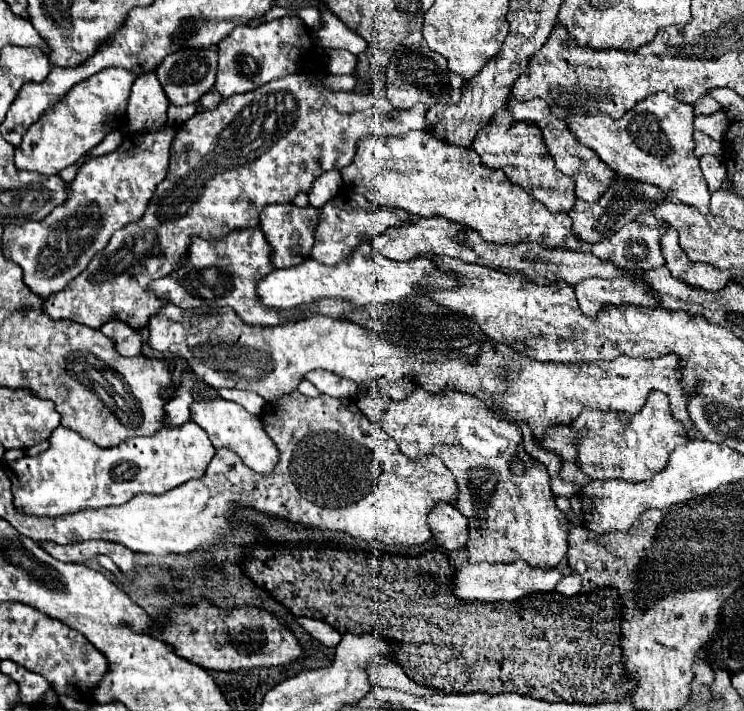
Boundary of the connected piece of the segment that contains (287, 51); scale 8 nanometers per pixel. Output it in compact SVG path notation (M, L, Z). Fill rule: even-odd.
M291 14L261 24L257 28L237 26L217 46L219 46L219 72L217 72L215 90L223 94L223 98L251 92L275 78L283 78L287 74L297 72L297 66L301 68L303 64L307 64L315 48L311 32L305 30L303 20Z

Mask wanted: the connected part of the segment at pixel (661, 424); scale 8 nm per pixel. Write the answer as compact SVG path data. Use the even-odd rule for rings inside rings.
M653 392L647 398L647 404L637 414L615 414L615 412L601 412L601 410L583 410L573 420L573 430L579 434L579 468L589 474L593 480L631 480L631 482L643 482L653 478L657 472L661 472L667 466L669 454L679 446L689 442L687 430L671 416L669 400L661 392Z

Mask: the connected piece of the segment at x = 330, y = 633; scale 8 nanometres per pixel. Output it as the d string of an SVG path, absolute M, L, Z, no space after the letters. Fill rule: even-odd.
M295 618L295 622L307 634L311 634L317 642L321 642L327 648L335 648L341 640L341 634L335 628L331 628L327 622L319 622L319 620L313 620L313 618Z

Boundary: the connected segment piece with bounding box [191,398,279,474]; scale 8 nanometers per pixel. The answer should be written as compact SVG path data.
M201 398L199 402L193 402L191 416L193 422L207 432L215 448L223 448L223 446L233 448L233 452L237 452L243 458L243 462L259 474L269 474L269 470L273 470L279 454L273 442L267 438L259 416L253 416L243 406L223 398Z

